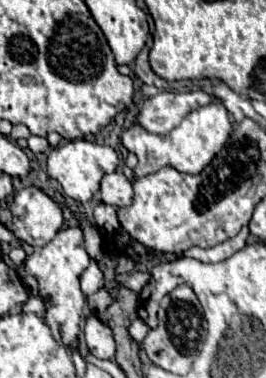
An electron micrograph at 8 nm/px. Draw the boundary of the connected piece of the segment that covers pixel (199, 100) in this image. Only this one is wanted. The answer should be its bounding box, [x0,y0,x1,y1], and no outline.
[137,91,215,133]

